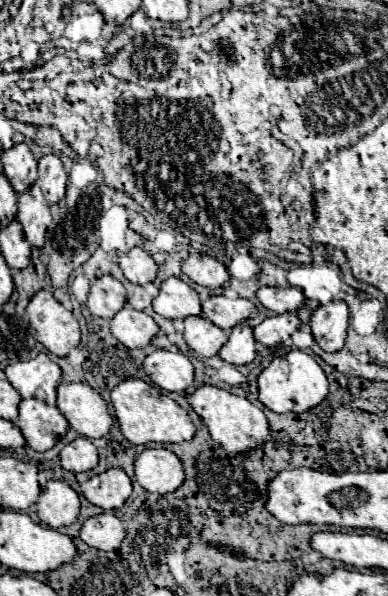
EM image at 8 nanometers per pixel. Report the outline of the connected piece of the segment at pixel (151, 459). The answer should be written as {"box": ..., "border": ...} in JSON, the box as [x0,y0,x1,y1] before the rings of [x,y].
{"box":[134,447,186,495],"border":[[[164,447],[142,451],[136,457],[134,469],[136,469],[138,483],[146,491],[160,493],[160,495],[176,491],[186,479],[180,459]]]}

